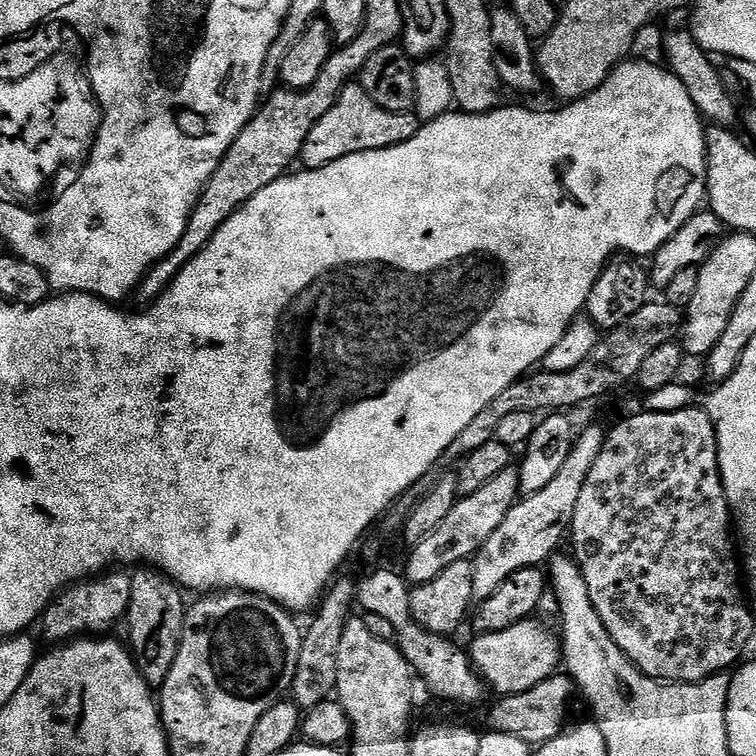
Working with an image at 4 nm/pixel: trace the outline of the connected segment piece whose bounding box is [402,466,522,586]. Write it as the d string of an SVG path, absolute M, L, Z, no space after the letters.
M513 466L502 470L498 478L486 482L482 490L474 490L474 494L457 499L454 510L450 510L450 515L442 521L442 526L438 526L434 534L422 538L422 542L411 545L409 552L412 553L409 554L404 568L402 567L405 581L412 586L425 584L430 582L430 578L438 578L438 574L442 574L446 566L454 566L454 562L472 560L486 542L486 538L490 538L490 534L494 534L494 530L502 526L506 514L510 514L521 496L520 470L519 467Z

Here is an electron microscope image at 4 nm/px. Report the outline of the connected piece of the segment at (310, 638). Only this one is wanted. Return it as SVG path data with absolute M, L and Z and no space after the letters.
M333 579L330 587L327 589L326 595L323 597L322 603L315 609L314 615L316 617L309 622L308 628L306 624L300 637L298 666L294 670L294 682L290 689L290 696L302 710L317 708L322 701L329 699L336 691L336 683L338 682L338 646L342 642L342 630L347 626L350 617L353 615L352 608L354 609L354 605L356 604L357 586L355 579L340 579Z

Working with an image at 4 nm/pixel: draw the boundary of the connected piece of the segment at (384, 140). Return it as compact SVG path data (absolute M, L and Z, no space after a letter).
M353 82L345 86L342 94L338 94L334 106L330 106L330 110L326 110L326 114L318 118L318 126L314 126L310 134L306 134L299 163L308 170L324 168L330 162L341 160L350 154L398 146L402 142L410 142L417 127L418 120L415 115L382 110L382 106L374 103L370 94L366 94L366 90L361 88L359 83Z

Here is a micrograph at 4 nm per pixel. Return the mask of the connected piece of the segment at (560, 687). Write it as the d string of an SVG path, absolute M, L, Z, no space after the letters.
M567 674L548 676L530 690L513 696L500 696L497 704L488 712L488 728L493 733L513 735L529 746L546 744L564 732L569 723L568 707L572 704L572 695L575 697L577 692L578 689L572 683L571 676Z

